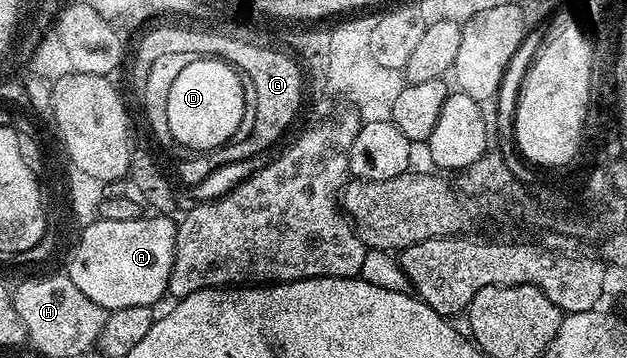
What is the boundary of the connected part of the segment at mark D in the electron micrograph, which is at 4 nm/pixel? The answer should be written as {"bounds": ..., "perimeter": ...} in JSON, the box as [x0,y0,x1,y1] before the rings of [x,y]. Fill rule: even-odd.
{"bounds":[168,56,246,152],"perimeter":[[[198,56],[192,64],[182,68],[180,78],[172,84],[172,102],[168,101],[168,125],[173,133],[173,140],[177,147],[189,146],[192,152],[203,152],[218,149],[224,143],[231,142],[235,129],[244,119],[246,107],[246,89],[244,79],[236,73],[236,69],[229,62],[211,56]]]}

